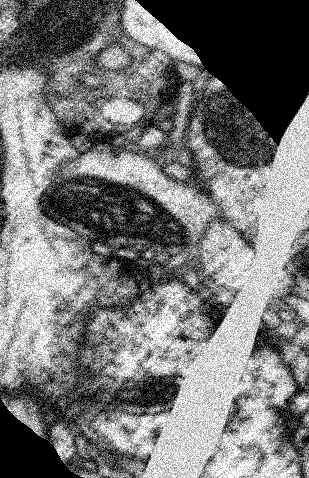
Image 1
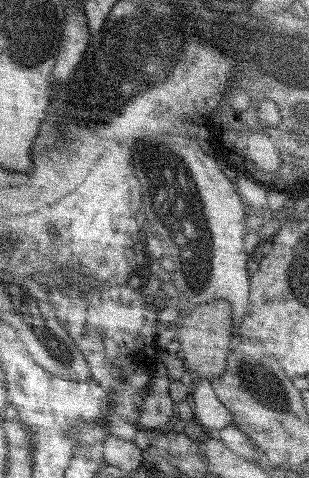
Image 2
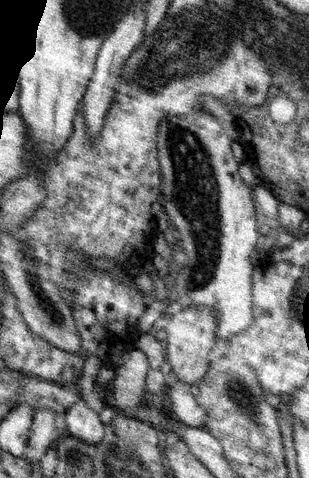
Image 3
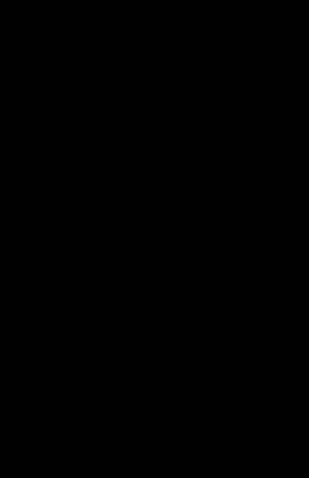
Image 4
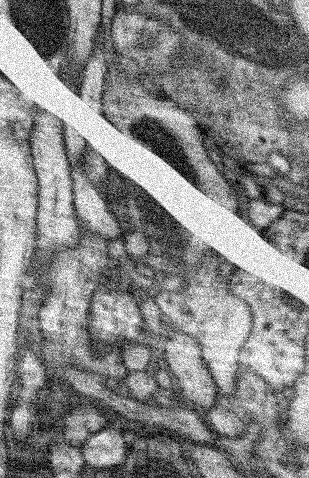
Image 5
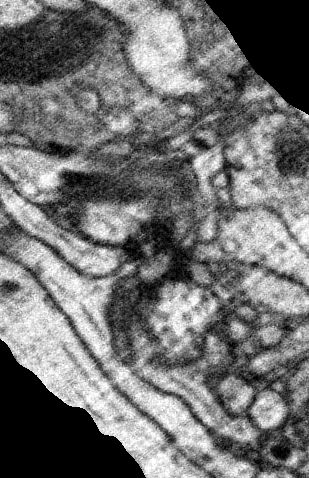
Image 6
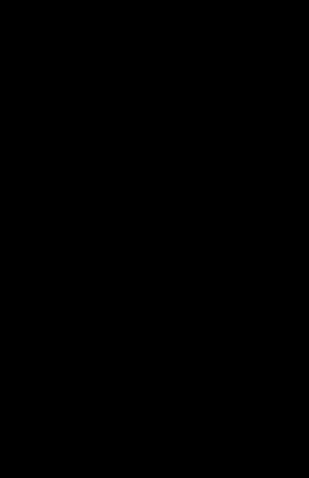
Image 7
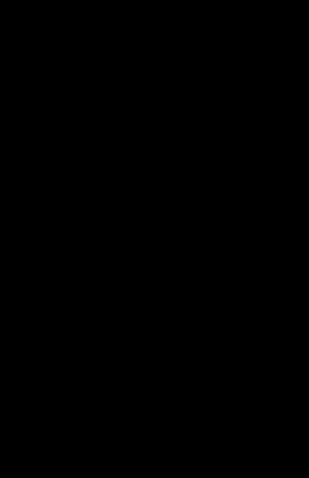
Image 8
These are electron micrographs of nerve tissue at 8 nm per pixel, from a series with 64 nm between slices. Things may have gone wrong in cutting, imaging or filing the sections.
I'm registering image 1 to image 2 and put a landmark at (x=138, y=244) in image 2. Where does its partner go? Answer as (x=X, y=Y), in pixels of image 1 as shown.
(x=118, y=265)

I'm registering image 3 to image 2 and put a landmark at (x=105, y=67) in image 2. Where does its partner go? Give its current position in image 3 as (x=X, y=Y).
(x=158, y=49)

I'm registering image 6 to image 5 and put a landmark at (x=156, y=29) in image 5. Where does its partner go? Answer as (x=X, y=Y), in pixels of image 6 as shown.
(x=4, y=102)

